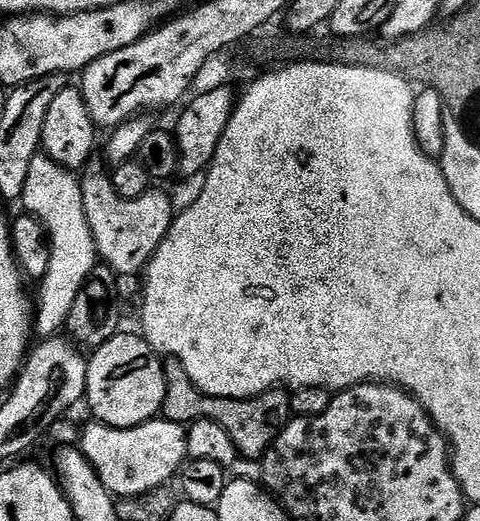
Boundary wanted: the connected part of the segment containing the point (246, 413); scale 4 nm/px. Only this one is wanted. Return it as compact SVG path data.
M172 356L163 360L163 373L165 374L165 402L163 403L162 419L190 426L198 420L217 422L233 438L233 446L237 446L240 457L244 461L262 461L268 450L275 443L276 438L284 428L291 423L291 392L280 386L272 388L269 392L262 392L259 396L252 396L250 400L234 400L220 396L207 396L185 374L185 366L177 362Z

